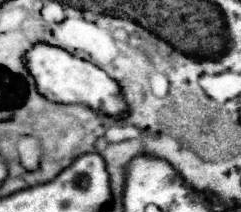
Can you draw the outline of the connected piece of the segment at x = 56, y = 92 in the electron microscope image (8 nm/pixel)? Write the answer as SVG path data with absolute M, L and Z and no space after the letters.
M34 43L32 49L24 55L24 61L26 61L30 75L36 81L38 93L42 93L42 97L46 97L48 101L82 103L100 113L118 115L118 117L126 113L126 103L122 99L118 83L114 79L110 79L102 69L92 65L90 61L78 59L78 57L70 55L68 51L48 45L48 43Z

